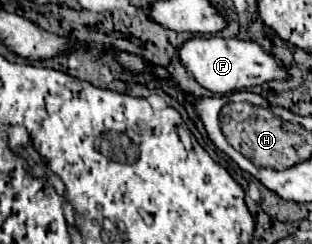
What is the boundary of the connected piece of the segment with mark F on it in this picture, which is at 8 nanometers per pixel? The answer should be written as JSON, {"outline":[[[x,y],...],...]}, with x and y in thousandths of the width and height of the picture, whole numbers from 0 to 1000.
{"outline":[[[606,156],[574,205],[574,246],[599,279],[606,303],[663,369],[689,385],[734,385],[747,369],[779,369],[798,352],[824,352],[881,320],[920,320],[920,287],[881,246],[881,230],[856,221],[830,180],[792,164],[740,164],[740,156]]]}

